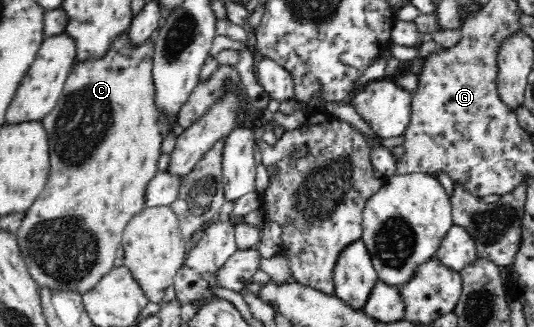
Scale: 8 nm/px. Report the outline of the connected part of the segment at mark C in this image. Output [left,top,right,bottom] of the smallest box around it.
[16,28,173,295]

